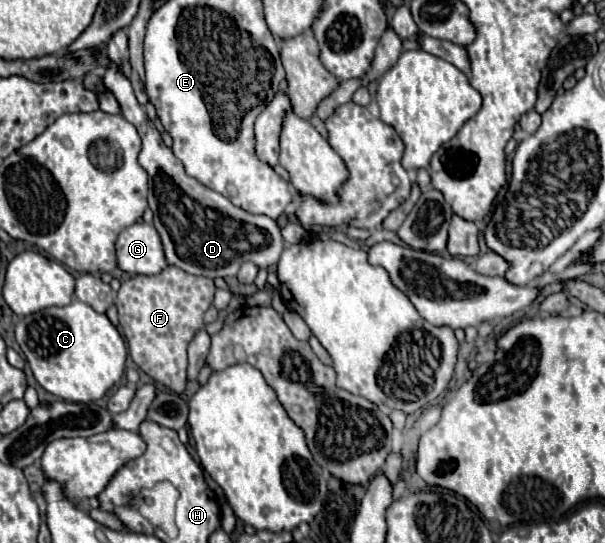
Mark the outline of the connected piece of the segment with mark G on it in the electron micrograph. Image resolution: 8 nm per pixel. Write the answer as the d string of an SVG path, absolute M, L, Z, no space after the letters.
M145 222L125 228L115 242L115 250L117 264L127 274L159 274L167 266L157 230Z

